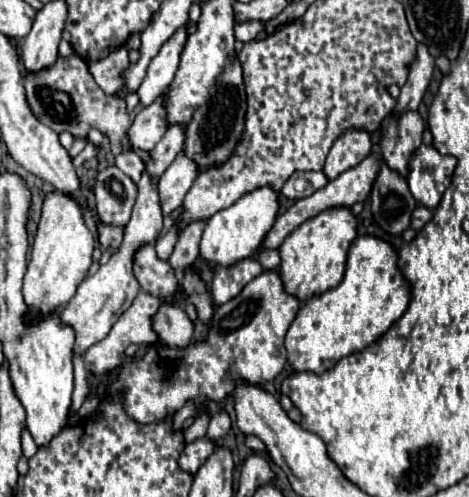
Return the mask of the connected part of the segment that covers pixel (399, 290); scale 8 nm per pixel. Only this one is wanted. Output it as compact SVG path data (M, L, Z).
M356 237L342 283L318 297L308 299L286 333L288 363L294 371L324 373L342 357L374 345L406 311L410 287L396 265L394 249L376 237Z

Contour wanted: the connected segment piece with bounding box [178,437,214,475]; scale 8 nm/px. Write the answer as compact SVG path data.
M206 437L196 439L192 445L186 445L182 455L180 455L180 459L178 459L180 469L190 473L190 475L194 475L200 469L200 465L210 457L212 449L214 449L214 443L208 441Z

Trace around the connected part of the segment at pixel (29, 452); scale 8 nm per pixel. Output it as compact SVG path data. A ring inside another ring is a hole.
M24 429L24 433L22 433L22 453L24 453L24 457L26 457L26 459L30 459L36 451L38 451L36 443L32 441L32 437L30 437L28 429Z

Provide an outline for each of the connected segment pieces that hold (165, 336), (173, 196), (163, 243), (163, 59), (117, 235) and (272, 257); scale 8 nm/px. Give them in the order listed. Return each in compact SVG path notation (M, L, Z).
M162 305L154 317L154 329L164 345L184 347L192 339L194 323L180 305Z
M180 153L180 157L176 157L176 161L164 171L164 175L158 181L160 207L164 217L182 205L196 175L196 165L192 165L192 161L184 157L184 153Z
M176 225L168 231L168 235L164 235L158 243L156 243L156 253L162 261L166 261L170 255L172 255L172 249L174 249L174 243L176 243Z
M180 29L172 37L172 41L168 41L168 45L164 45L160 49L160 53L150 61L148 73L138 89L138 97L140 97L142 107L152 105L162 93L166 93L166 89L172 83L174 73L178 69L180 51L182 51L184 43L186 43L186 29Z
M98 221L98 241L104 249L108 251L118 251L122 245L122 237L124 237L124 227L116 227L116 225L108 225Z
M266 249L258 255L258 263L262 265L264 271L276 271L278 265L280 265L280 257L278 257L278 251L274 249Z

